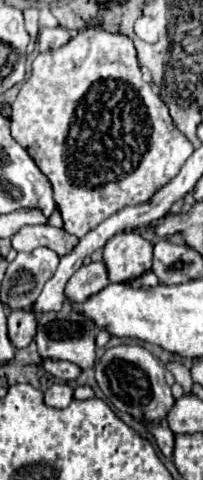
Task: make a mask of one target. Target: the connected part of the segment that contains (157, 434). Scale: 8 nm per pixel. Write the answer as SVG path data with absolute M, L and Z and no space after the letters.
M160 423L160 425L146 425L150 431L152 431L152 435L154 435L154 439L156 439L156 443L158 443L158 447L160 447L160 451L162 451L162 455L164 457L168 457L168 459L172 459L172 451L174 451L174 433L170 431L170 427L164 423Z

